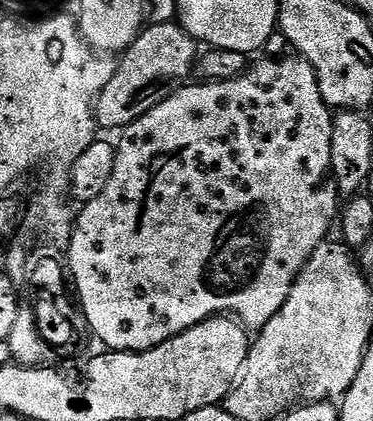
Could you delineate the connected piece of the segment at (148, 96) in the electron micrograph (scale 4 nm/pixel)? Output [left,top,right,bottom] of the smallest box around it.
[96,21,197,131]

